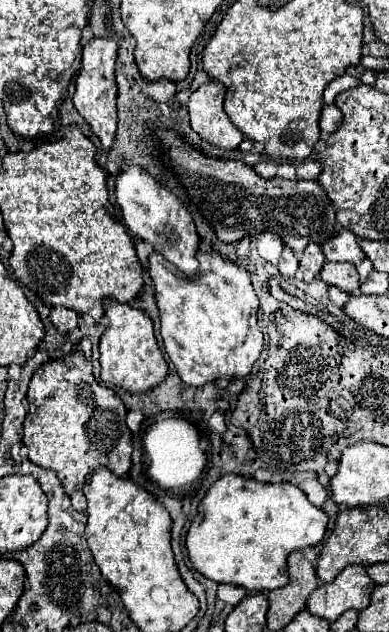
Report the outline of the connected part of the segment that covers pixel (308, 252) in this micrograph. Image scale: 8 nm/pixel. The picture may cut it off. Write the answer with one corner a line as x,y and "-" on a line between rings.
318,244
306,246
306,250
304,250
302,258
300,258
300,274
302,274
302,278
306,282
312,282
318,276
318,272
322,270
324,262
326,262
326,258
324,258

